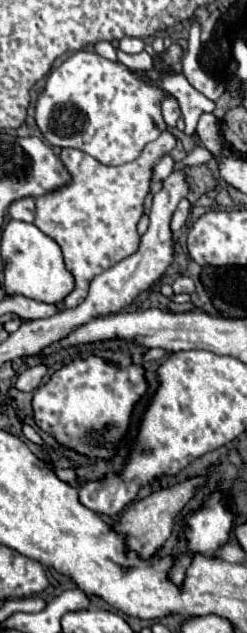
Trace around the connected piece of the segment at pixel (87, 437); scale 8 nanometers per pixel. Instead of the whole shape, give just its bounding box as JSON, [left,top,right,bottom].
[34,356,146,460]

